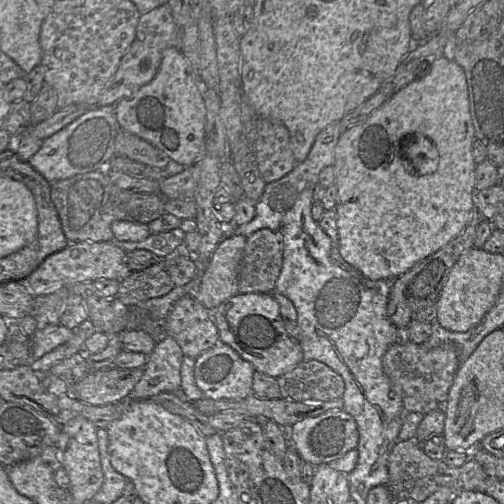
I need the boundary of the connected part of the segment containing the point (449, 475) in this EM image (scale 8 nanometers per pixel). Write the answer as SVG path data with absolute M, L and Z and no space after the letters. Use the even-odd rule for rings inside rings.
M416 440L399 441L395 444L388 457L388 476L387 488L394 501L412 499L418 503L443 487L452 488L456 493L479 491L489 477L473 458L469 458L461 467L451 467L443 460L429 458Z

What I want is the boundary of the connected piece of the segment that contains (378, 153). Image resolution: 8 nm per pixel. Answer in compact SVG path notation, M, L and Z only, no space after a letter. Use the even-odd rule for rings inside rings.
M442 55L434 59L419 77L401 88L376 109L364 122L343 131L334 149L333 168L337 186L336 222L338 249L341 257L370 280L395 280L414 265L429 257L456 237L470 222L475 211L474 195L476 162L473 142L476 139L471 119L468 86L463 68L455 60Z

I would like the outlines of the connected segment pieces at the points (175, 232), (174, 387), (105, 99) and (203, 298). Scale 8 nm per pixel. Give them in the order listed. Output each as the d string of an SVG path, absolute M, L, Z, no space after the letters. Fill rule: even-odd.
M177 228L165 233L151 234L140 242L118 241L114 238L110 242L125 253L141 249L151 252L158 259L162 259L184 243L185 234L180 228Z
M163 336L143 368L143 375L129 393L132 400L150 399L160 393L174 393L181 388L180 369L184 354L170 336Z
M164 4L140 15L135 38L122 57L117 71L101 92L96 106L115 105L151 82L161 65L163 51L169 47L180 48L180 31L172 18L170 8Z
M242 235L227 236L214 251L193 295L210 312L227 299L239 295L239 264L247 238Z

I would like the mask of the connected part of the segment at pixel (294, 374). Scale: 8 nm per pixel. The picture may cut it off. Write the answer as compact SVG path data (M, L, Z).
M303 360L277 378L281 398L293 401L328 401L342 398L343 378L323 362Z

